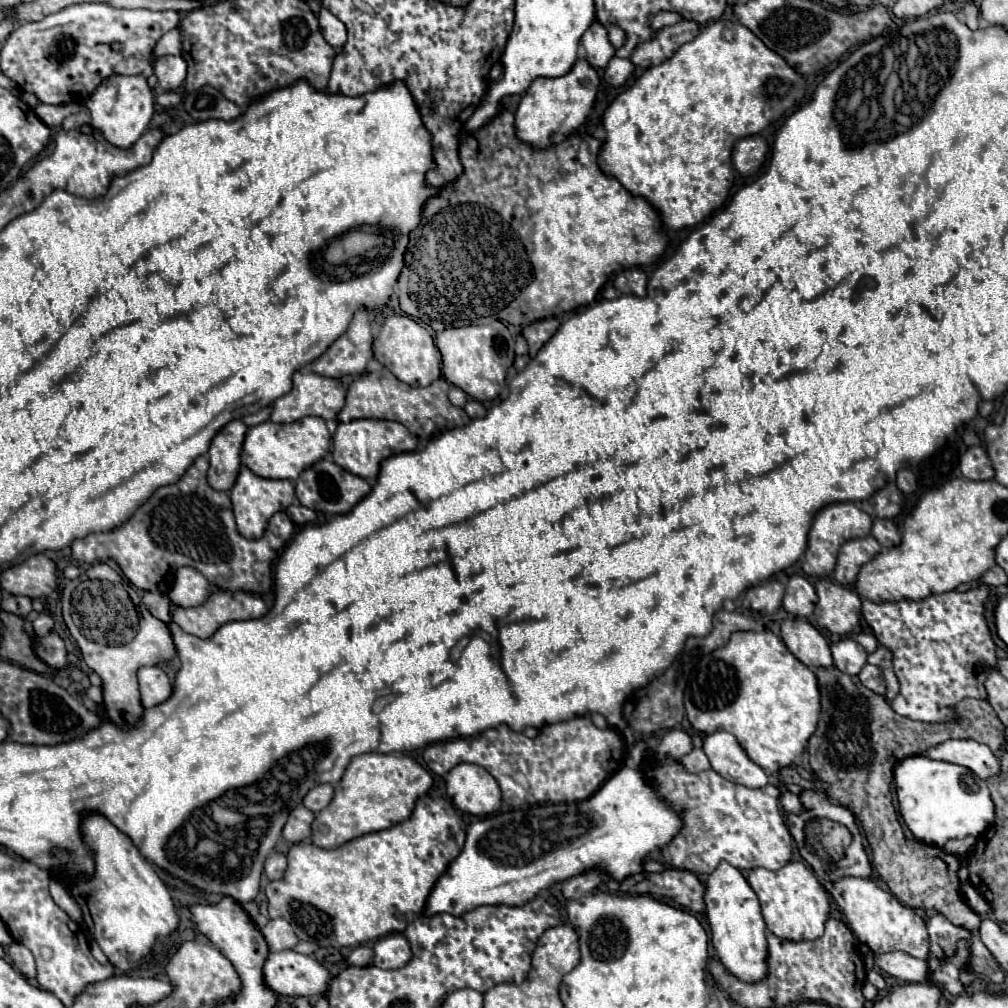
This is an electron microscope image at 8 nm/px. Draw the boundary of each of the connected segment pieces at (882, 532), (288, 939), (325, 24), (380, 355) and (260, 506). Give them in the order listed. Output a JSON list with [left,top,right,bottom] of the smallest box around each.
[[872,519,900,547],[262,919,298,949],[318,9,348,51],[374,315,442,387],[230,467,296,539]]

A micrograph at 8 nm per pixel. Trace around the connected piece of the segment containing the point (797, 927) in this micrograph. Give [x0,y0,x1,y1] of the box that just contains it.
[748,863,830,941]

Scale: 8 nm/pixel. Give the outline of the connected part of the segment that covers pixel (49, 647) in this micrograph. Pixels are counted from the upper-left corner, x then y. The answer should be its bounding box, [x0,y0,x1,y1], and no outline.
[36,631,68,669]

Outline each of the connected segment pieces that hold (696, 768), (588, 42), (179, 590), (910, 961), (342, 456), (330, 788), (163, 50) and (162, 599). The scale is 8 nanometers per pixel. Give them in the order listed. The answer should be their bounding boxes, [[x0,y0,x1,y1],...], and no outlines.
[[680,749,710,773],[582,21,616,67],[170,567,210,607],[874,951,928,983],[332,419,418,481],[302,783,334,813],[154,29,180,61],[142,591,170,623]]

